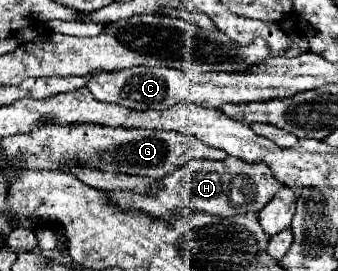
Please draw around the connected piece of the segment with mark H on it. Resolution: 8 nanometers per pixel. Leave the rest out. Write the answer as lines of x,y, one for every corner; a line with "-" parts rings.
226,157
224,161
198,159
186,163
172,175
166,175
160,181
156,193
152,195
132,195
132,191
114,191
108,195
120,207
140,209
150,217
168,219
174,211
182,207
194,211
208,211
214,215
242,215
248,211
258,213
280,187
282,183
274,179
272,171
264,163
244,163
236,157

